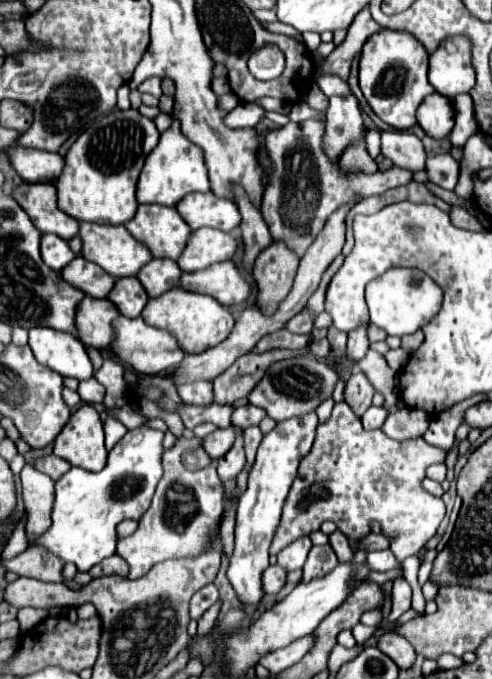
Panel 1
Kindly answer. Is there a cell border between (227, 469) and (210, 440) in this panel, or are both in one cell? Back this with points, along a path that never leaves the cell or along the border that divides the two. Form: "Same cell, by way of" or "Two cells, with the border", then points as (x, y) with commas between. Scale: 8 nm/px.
Two cells, with the border (217, 459), (221, 458), (222, 456), (225, 456), (226, 452), (229, 452), (233, 448), (234, 442), (237, 440), (236, 428)

